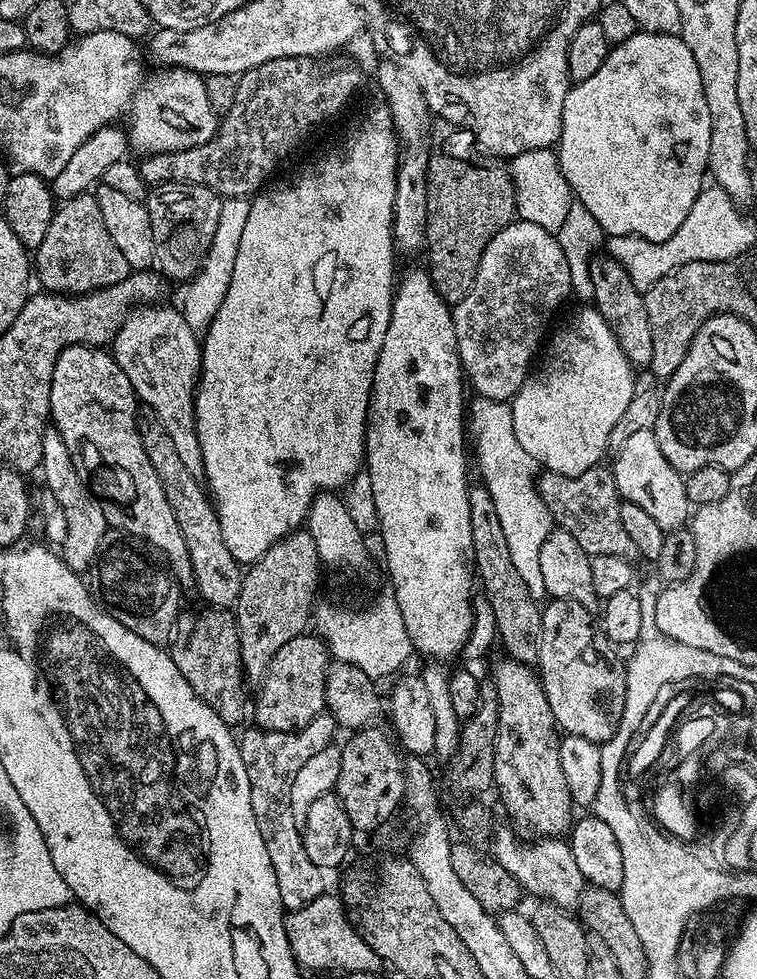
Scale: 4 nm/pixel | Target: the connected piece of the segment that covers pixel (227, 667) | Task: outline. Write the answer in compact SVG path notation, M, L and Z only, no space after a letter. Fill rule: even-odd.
M211 606L201 607L201 612L181 611L174 622L173 637L170 641L170 655L174 666L182 670L182 678L190 682L190 687L194 689L194 694L222 718L222 722L229 726L243 725L244 720L244 684L246 677L242 666L242 654L240 653L240 643L238 642L238 626L236 617L231 611L221 610Z

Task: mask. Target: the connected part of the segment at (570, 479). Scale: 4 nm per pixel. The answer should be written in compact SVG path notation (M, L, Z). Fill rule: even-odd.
M597 466L577 476L545 471L539 477L538 487L555 527L568 532L588 556L613 556L629 562L640 556L638 546L634 546L634 542L626 535L622 517L618 515L622 497L616 491L611 467Z

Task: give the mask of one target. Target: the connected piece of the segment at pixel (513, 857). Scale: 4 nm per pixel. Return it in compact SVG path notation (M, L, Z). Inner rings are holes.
M500 828L492 840L491 857L519 882L523 891L538 896L537 899L557 904L559 908L575 909L581 902L586 881L575 861L571 845L565 839L555 837L525 841L518 839L510 829Z

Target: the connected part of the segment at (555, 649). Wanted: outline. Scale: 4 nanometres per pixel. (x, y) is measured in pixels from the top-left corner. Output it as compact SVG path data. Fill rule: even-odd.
M552 598L543 605L538 675L557 725L567 735L590 738L590 742L603 745L620 728L628 704L628 680L623 666L611 664L596 645L598 632L592 615L589 609L567 598Z

